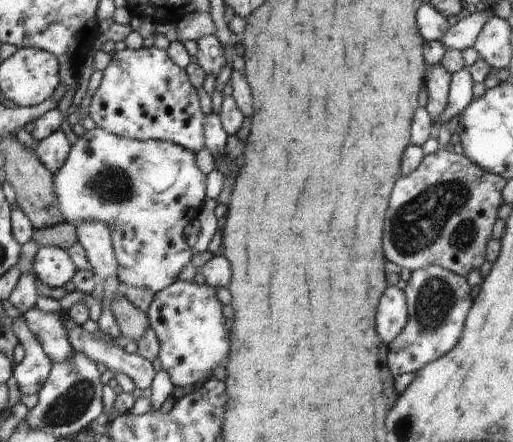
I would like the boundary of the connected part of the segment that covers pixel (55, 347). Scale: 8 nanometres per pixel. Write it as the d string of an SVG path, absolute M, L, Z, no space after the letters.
M35 306L24 313L24 317L27 327L52 364L65 363L73 355L67 330L58 313L45 313Z

